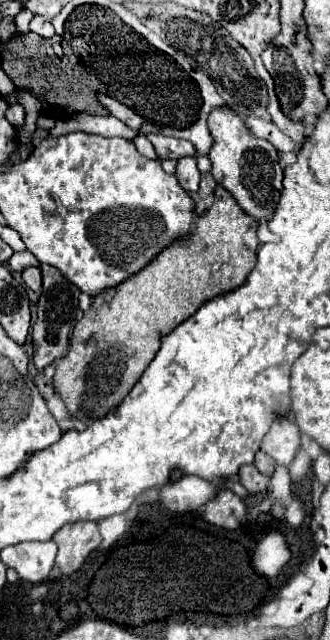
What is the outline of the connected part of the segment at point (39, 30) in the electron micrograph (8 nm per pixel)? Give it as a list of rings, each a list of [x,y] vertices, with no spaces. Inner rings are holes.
[[[35,16],[35,18],[31,20],[31,32],[39,34],[39,36],[43,36],[43,38],[51,38],[51,36],[55,34],[53,24],[51,24],[49,20],[45,20],[43,16]]]

